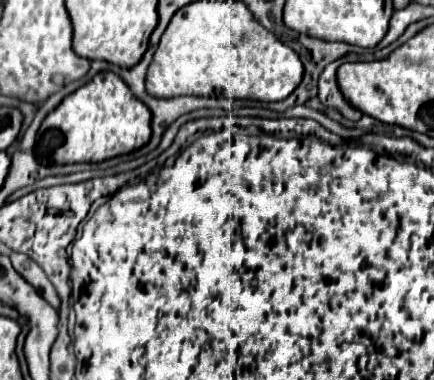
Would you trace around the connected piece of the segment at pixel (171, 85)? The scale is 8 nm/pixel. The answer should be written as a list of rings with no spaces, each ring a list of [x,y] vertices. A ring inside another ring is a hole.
[[[198,1],[178,9],[162,33],[148,67],[146,93],[158,99],[198,95],[282,101],[300,85],[302,73],[296,53],[266,31],[244,3]]]

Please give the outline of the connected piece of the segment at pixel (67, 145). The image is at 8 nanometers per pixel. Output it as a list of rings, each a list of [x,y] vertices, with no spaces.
[[[98,73],[92,81],[70,93],[40,125],[34,155],[40,165],[100,163],[128,155],[148,143],[152,113],[136,101],[124,81],[114,73]]]

